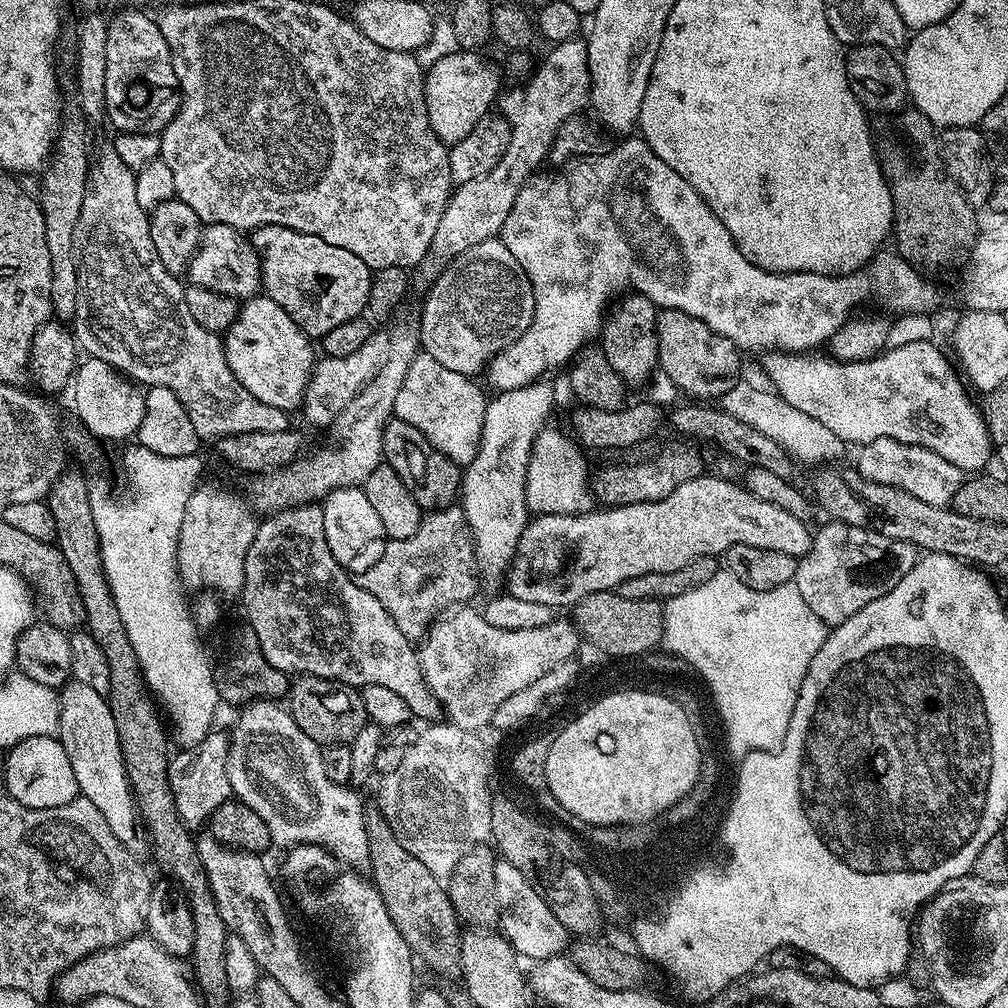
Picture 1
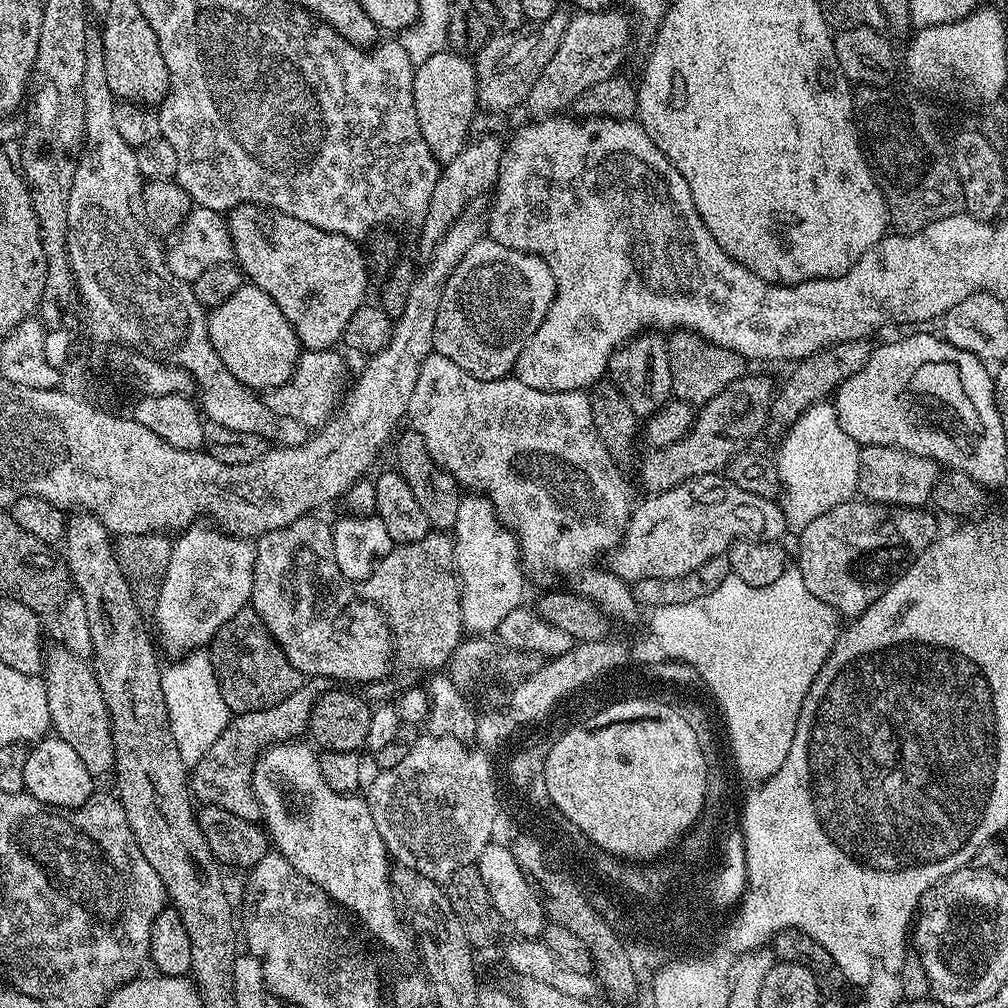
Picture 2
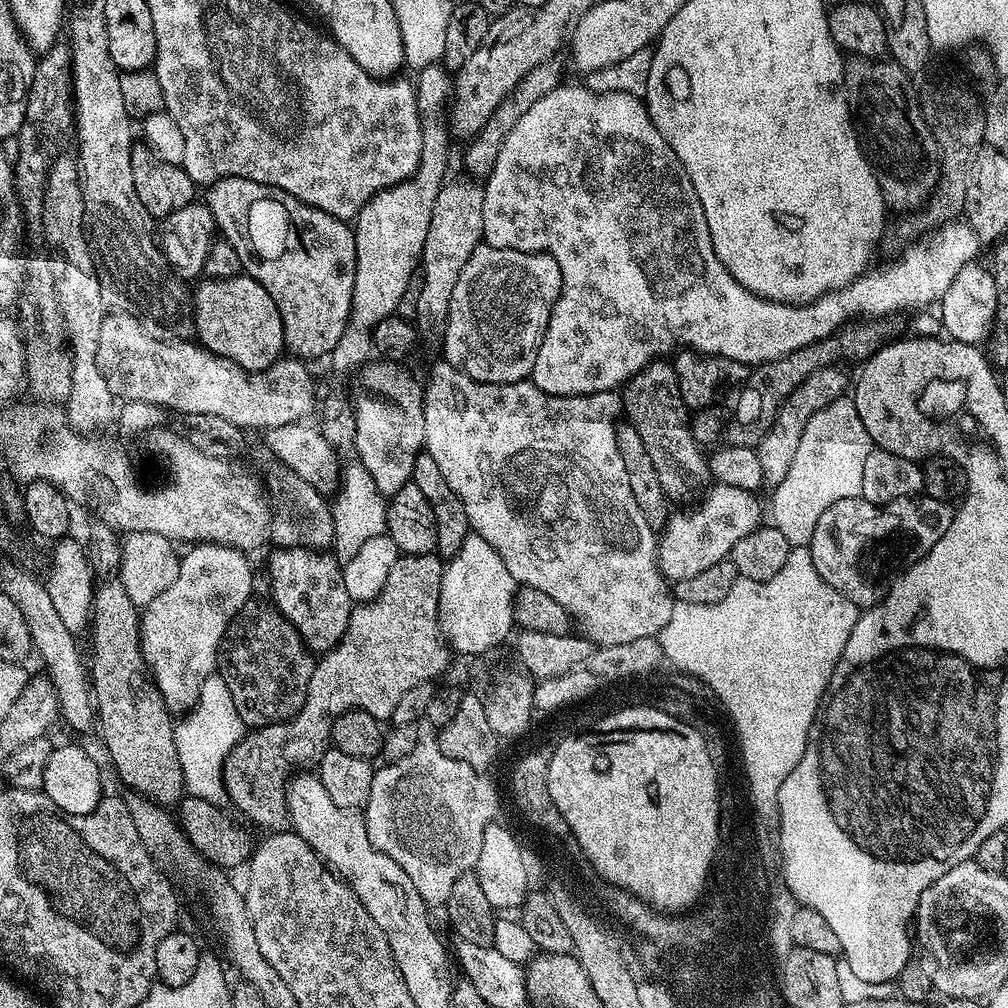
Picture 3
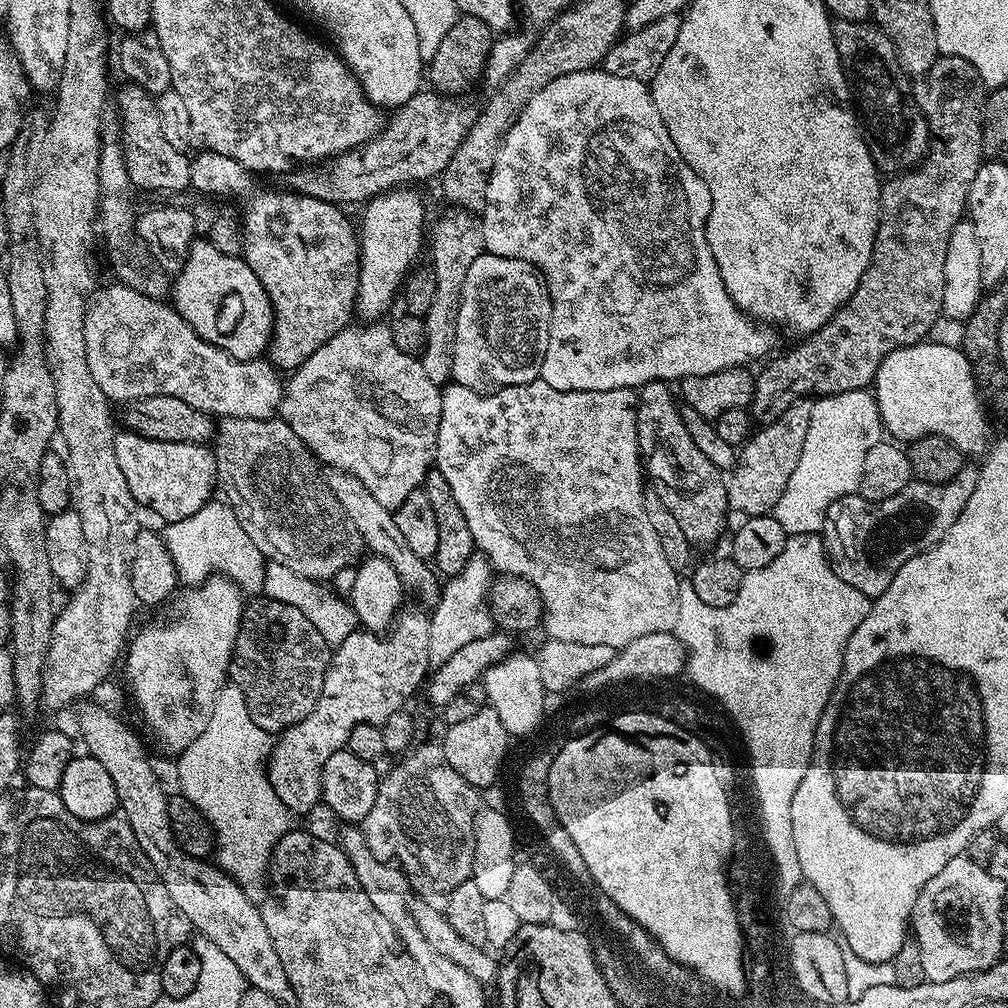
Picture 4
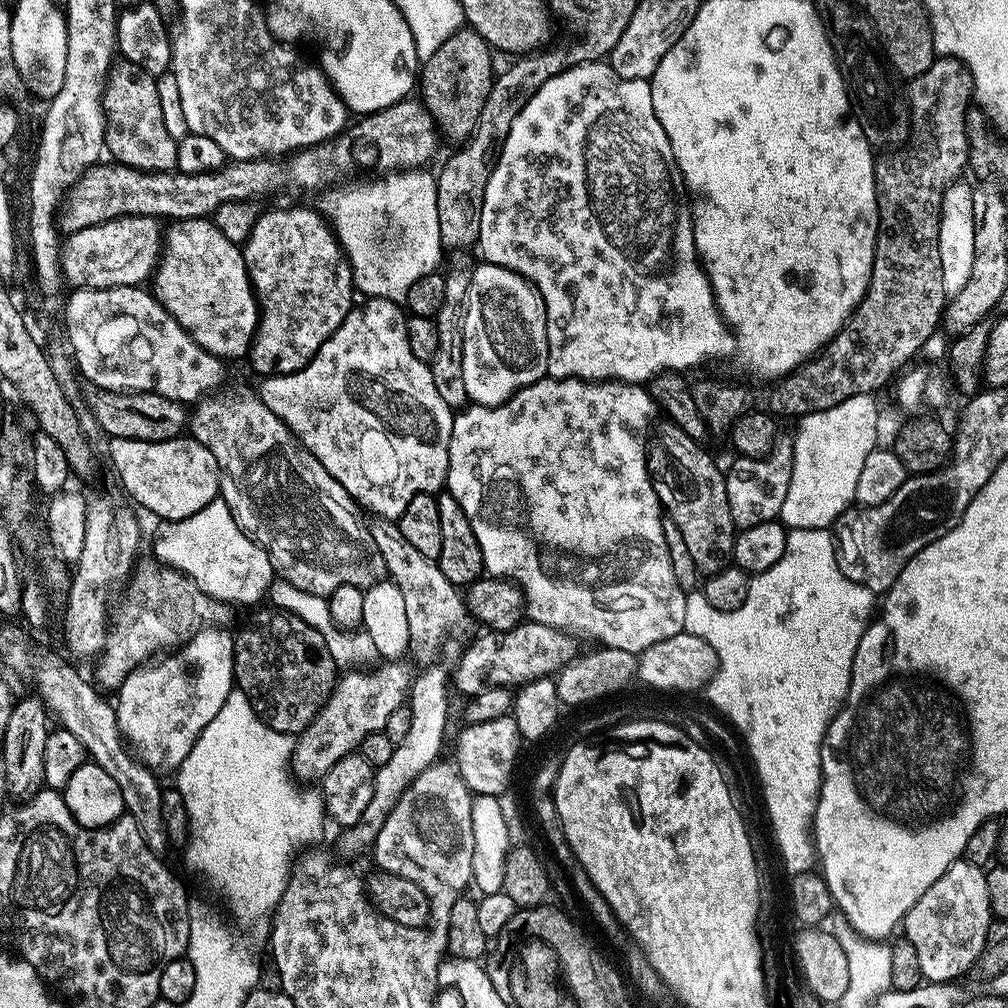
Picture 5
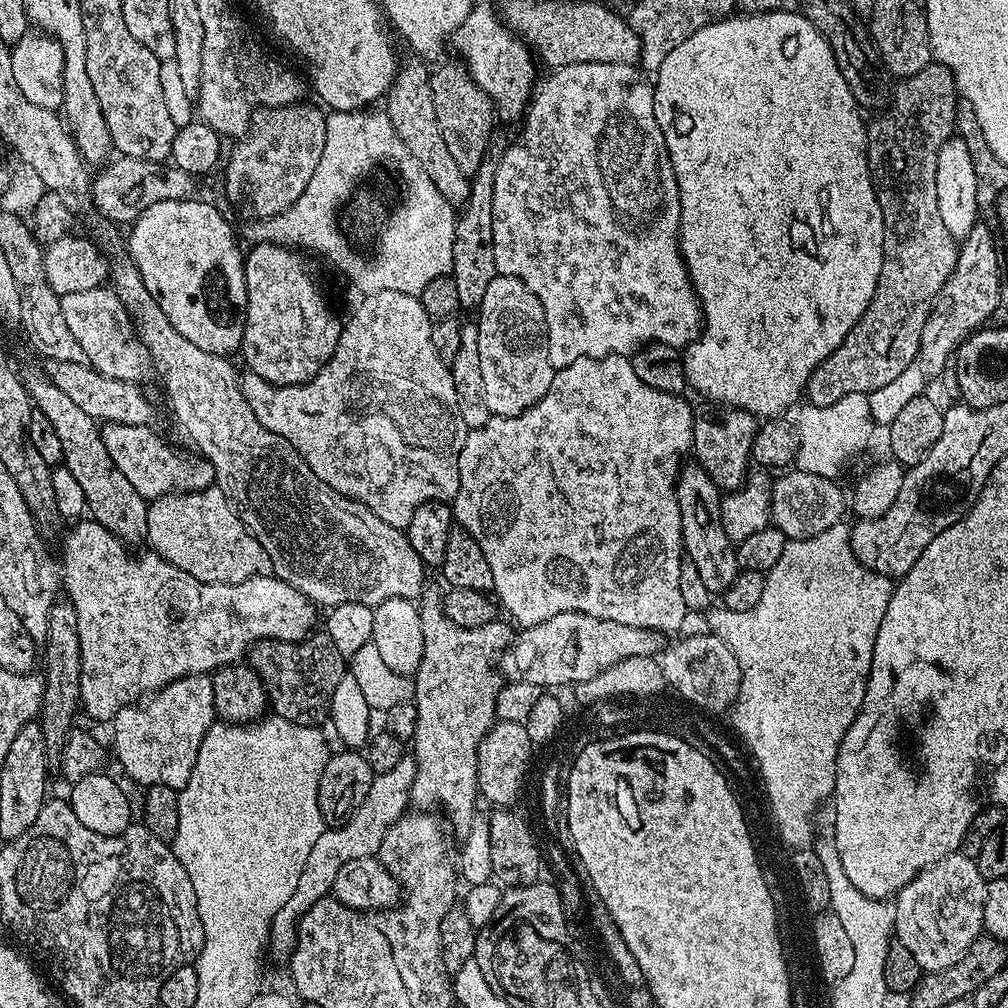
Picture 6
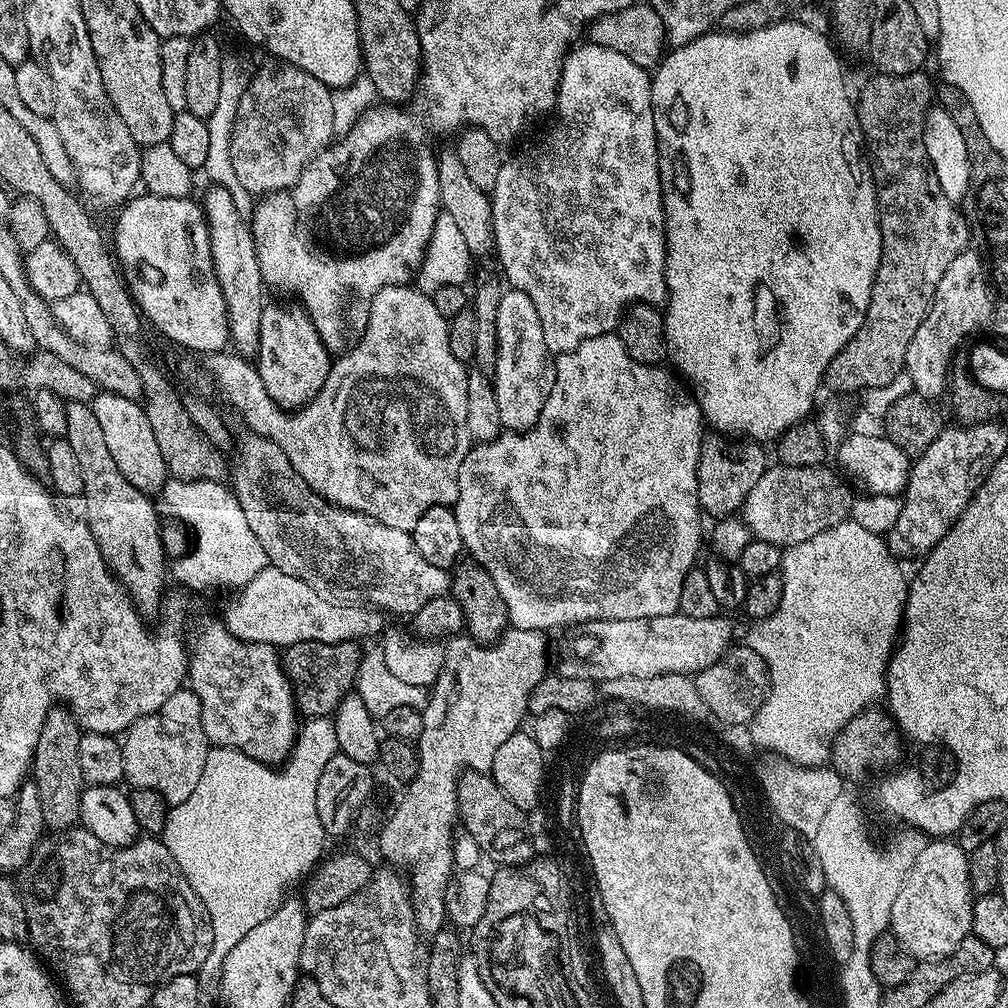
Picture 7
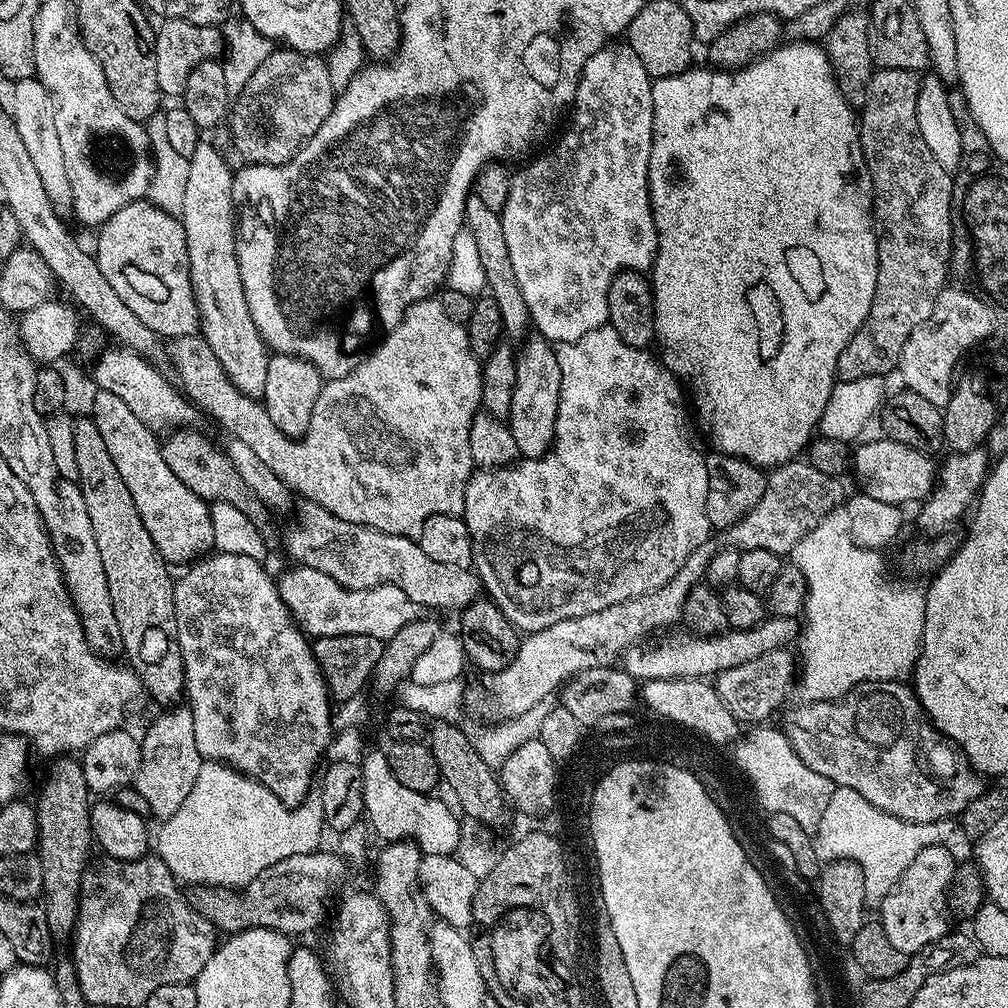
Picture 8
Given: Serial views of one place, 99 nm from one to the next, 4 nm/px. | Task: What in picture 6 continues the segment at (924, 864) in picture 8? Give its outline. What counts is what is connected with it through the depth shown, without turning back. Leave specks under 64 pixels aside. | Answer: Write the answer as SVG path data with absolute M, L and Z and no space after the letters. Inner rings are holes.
M959 850L950 856L943 856L938 862L929 864L927 868L922 868L920 873L905 888L901 888L894 896L894 907L896 909L896 927L894 929L895 939L902 942L902 946L906 946L906 950L910 950L910 954L914 954L914 958L918 961L921 973L937 972L938 970L946 970L946 966L954 966L964 957L966 950L972 945L979 936L982 935L984 923L982 922L982 902L986 902L986 882L982 878L982 874L978 874L978 866L975 859L971 856L963 856Z

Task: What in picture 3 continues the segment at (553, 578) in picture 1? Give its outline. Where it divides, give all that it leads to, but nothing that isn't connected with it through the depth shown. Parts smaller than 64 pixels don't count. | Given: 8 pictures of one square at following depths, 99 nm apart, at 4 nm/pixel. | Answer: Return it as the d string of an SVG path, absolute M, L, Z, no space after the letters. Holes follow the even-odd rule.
M713 483L695 501L697 504L693 508L685 512L673 511L662 525L656 546L656 565L665 580L675 582L691 578L693 574L714 566L714 562L729 559L734 542L761 527L760 504L756 498L751 492L738 490L738 486Z

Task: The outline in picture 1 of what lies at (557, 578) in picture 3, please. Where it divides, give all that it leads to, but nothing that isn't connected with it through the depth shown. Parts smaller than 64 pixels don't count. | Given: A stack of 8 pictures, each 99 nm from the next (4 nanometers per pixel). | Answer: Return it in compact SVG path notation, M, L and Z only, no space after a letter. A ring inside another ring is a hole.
M421 351L406 370L402 390L392 407L395 419L410 422L410 426L418 426L418 430L422 430L422 434L426 434L432 445L446 454L446 458L466 466L480 451L482 426L488 405L486 395L476 382L454 370L446 370L442 362L434 362L428 352ZM545 426L541 428L534 442L524 487L529 513L576 514L593 511L594 497L588 464L584 461L585 453L581 445L567 431L565 432L560 428Z

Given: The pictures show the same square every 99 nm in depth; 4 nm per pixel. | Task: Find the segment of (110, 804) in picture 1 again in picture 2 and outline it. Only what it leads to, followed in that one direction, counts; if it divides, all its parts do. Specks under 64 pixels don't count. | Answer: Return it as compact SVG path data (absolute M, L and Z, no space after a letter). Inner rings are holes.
M63 646L55 647L47 649L42 676L46 686L46 702L50 702L52 728L60 739L70 742L93 778L100 778L107 772L109 775L116 767L112 719L106 710L106 698L102 698L96 672L89 661L78 658Z

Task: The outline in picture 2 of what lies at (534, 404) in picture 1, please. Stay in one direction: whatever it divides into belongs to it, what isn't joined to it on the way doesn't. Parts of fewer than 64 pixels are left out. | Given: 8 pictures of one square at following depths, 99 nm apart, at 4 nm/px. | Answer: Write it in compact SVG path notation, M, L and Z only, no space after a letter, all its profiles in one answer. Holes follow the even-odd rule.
M483 494L465 495L459 502L458 515L452 529L454 556L457 576L460 578L460 608L463 614L464 629L471 635L489 635L495 633L511 610L521 607L524 596L523 563L520 559L520 546L516 536L501 522L496 508Z

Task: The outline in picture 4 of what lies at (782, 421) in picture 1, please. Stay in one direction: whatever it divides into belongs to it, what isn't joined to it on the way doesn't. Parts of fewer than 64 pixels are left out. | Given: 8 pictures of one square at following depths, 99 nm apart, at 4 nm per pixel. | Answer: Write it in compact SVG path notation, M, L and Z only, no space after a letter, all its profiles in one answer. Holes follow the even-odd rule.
M859 388L825 396L813 403L802 456L772 513L788 535L818 534L823 529L825 514L833 502L859 489L866 454L881 440L880 411L871 391Z

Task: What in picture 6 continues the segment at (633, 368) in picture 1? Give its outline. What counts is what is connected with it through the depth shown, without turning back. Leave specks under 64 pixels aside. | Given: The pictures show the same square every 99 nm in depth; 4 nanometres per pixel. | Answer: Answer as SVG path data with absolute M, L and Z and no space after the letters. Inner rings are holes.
M688 463L681 467L676 482L678 510L682 518L682 548L693 560L706 589L711 594L723 594L742 569L736 557L736 545L726 538L726 530L722 527L722 490L699 464Z

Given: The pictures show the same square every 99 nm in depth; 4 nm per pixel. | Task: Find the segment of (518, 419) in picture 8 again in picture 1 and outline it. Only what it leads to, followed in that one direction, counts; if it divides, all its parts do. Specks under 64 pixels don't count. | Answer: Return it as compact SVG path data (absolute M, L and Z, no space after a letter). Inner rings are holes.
M498 238L470 246L470 250L453 260L438 279L431 281L429 288L432 289L424 300L418 323L423 351L428 352L434 362L442 362L446 370L454 370L469 378L475 377L475 372L483 373L499 352L506 351L515 340L522 338L534 318L536 303L530 278Z

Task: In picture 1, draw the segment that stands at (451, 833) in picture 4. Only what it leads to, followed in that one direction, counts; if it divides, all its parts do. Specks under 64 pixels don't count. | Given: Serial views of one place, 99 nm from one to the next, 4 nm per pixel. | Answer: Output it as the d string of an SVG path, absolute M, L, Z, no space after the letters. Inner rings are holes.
M432 722L425 732L416 737L414 746L402 758L402 763L390 774L380 776L380 805L378 811L387 820L390 830L394 830L394 838L430 870L430 874L441 878L448 877L458 866L462 854L466 850L474 850L474 846L488 844L492 835L490 826L490 793L485 787L485 759L480 742L475 736L469 736L470 730L462 730L462 726L454 726L450 722Z

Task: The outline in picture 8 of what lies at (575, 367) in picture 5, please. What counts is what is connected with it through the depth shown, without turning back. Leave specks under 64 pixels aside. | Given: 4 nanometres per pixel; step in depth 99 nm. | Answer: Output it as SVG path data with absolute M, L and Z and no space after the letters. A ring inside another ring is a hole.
M612 42L608 47L598 50L598 54L594 54L590 62L586 62L580 75L576 99L570 108L572 125L569 126L568 133L561 138L560 145L553 152L538 157L533 164L526 165L520 173L517 171L510 182L510 198L506 198L506 206L499 212L502 235L506 237L506 247L510 249L514 278L518 278L518 287L522 289L522 296L526 298L531 327L553 345L569 344L582 338L582 334L590 334L590 330L605 327L608 324L608 291L616 273L621 270L647 273L656 261L657 234L648 193L652 145L652 81L653 77L648 75L646 66L638 62L638 54L634 54L634 50L629 48L627 43Z

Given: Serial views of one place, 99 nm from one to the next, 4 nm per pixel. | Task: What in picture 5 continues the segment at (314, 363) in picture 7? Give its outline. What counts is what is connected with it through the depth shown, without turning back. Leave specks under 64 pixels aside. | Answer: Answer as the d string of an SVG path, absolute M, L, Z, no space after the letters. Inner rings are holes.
M280 208L277 212L268 212L257 215L256 226L253 228L248 239L242 245L244 254L244 264L248 267L248 279L252 281L252 291L256 294L256 303L258 305L258 319L256 322L256 334L252 337L252 347L248 350L246 357L247 363L252 363L252 368L257 372L257 377L265 376L281 376L282 374L290 374L297 372L307 366L314 358L314 354L318 354L318 350L322 346L322 342L326 342L336 333L338 326L342 326L342 322L352 311L354 307L354 285L352 283L352 267L348 265L348 258L344 254L344 249L340 247L340 241L336 238L336 233L332 231L327 220L320 215L319 211L308 208L292 208L287 212L286 209Z

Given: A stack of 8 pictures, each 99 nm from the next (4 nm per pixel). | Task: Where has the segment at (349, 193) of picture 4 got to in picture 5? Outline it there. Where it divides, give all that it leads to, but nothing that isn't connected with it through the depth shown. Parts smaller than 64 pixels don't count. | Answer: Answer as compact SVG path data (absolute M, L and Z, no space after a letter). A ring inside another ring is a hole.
M419 99L400 100L394 106L386 106L386 110L369 112L357 120L360 121L356 125L353 123L339 137L338 143L341 150L360 168L394 170L400 167L420 170L436 152L438 129L432 120L432 115ZM316 146L311 150L297 151L295 155L289 159L293 160L290 161L288 165L280 164L284 162L277 162L272 158L261 158L259 160L237 160L235 162L225 163L224 167L217 168L214 172L199 172L198 174L186 174L185 172L181 172L179 170L173 172L140 172L137 168L131 168L125 164L117 164L115 162L101 162L94 164L91 168L87 168L87 170L85 170L85 172L78 178L78 182L72 185L72 187L65 192L63 201L58 209L58 228L61 233L69 234L71 232L85 230L86 227L98 226L100 223L106 223L108 220L116 220L120 216L153 216L157 218L172 216L168 218L171 218L173 221L199 220L201 218L211 217L218 210L218 206L222 206L226 202L230 202L231 200L237 202L252 202L257 199L255 196L268 196L271 192L276 192L279 188L286 187L287 184L297 184L300 188L314 188L319 184L320 179L324 176L324 171L328 168L328 152L326 149L327 147L324 146Z

